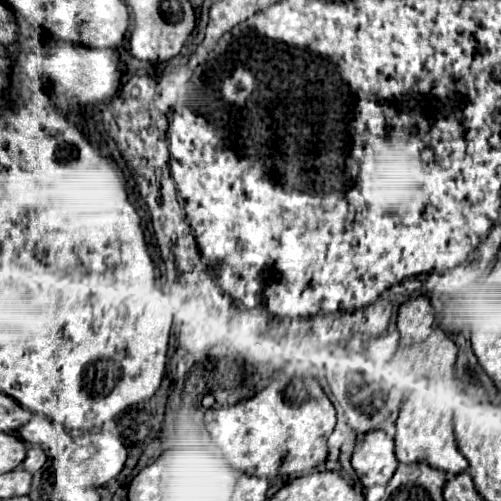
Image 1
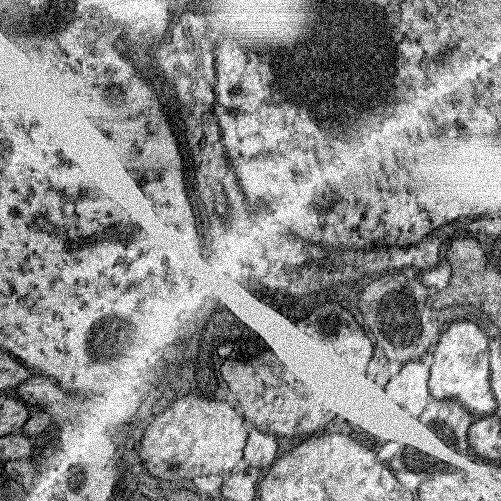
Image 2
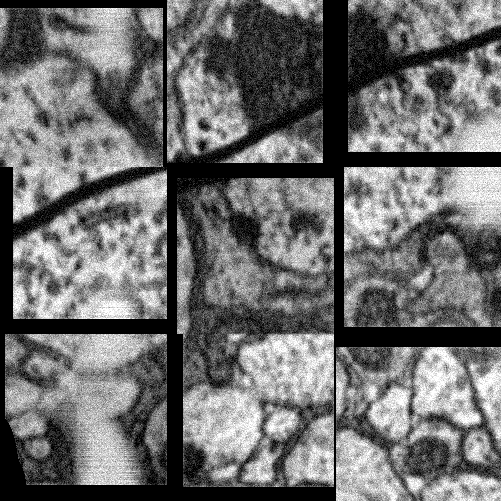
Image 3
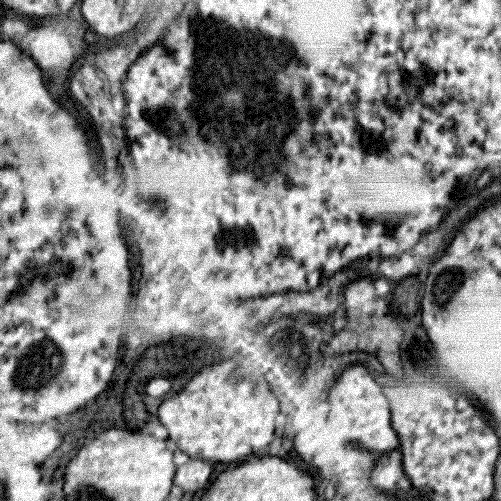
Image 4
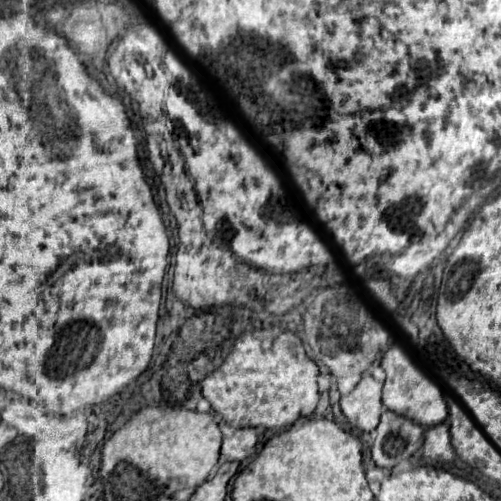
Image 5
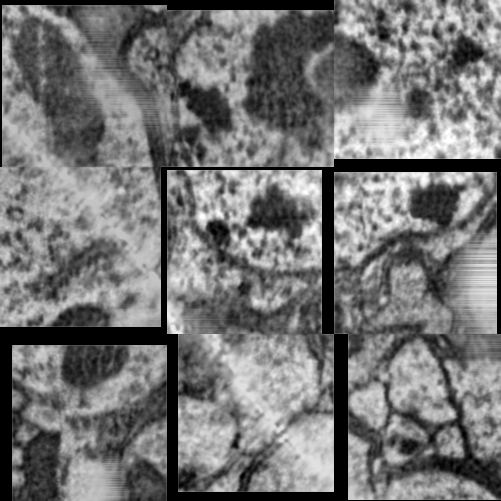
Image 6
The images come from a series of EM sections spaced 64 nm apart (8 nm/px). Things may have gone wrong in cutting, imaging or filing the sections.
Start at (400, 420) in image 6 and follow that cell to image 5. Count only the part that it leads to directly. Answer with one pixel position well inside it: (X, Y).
(396, 439)

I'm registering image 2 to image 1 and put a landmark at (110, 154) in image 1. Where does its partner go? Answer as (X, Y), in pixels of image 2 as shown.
(155, 94)

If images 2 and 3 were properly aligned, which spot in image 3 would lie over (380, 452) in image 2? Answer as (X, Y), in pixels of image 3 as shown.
(388, 451)

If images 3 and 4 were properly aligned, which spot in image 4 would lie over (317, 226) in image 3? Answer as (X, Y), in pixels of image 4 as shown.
(240, 248)

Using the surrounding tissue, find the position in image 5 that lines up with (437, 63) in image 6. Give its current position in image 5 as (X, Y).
(401, 87)

